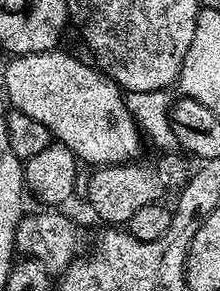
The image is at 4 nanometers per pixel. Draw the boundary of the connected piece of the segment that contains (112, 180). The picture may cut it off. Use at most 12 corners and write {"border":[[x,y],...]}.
{"border":[[186,158],[103,165],[89,205],[109,227],[180,190]]}

